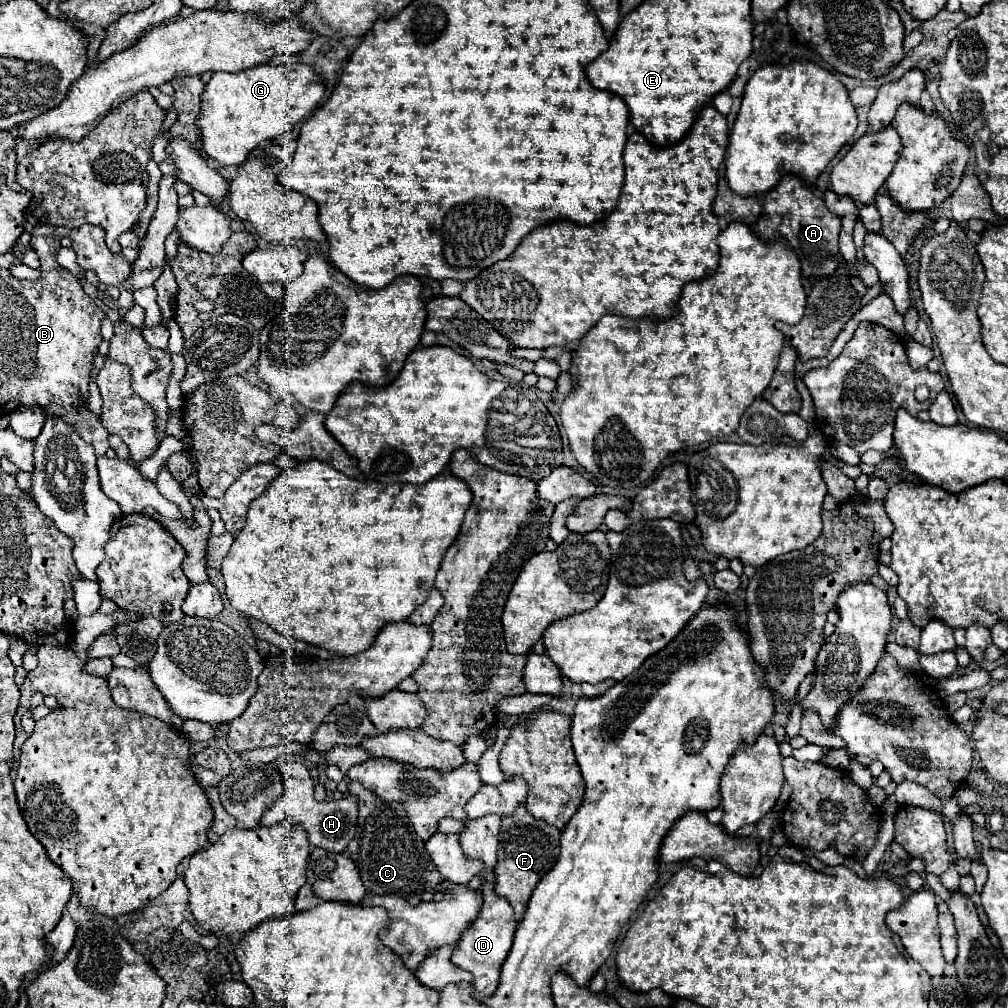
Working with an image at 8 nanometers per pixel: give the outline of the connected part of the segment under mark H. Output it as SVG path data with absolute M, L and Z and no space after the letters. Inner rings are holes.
M291 764L283 770L283 784L285 790L279 800L273 802L273 806L263 814L261 824L263 826L273 826L273 824L301 824L307 834L311 844L321 846L331 852L343 852L347 844L353 838L355 826L357 826L357 798L341 798L333 802L317 802L313 796L313 778L309 774L309 768L303 764Z

